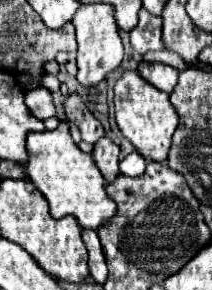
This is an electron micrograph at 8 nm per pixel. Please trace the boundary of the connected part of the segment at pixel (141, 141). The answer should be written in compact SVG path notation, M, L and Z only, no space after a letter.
M124 72L116 86L114 86L114 106L116 106L116 124L120 132L134 144L134 148L146 158L154 162L162 162L168 156L168 150L172 146L172 134L178 128L178 114L174 106L170 104L168 94L160 92L138 72Z

